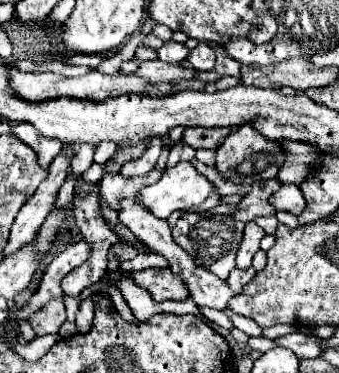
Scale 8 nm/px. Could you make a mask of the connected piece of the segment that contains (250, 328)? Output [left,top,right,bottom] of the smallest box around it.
[226,309,262,337]

